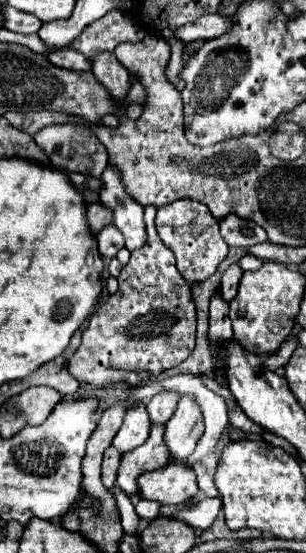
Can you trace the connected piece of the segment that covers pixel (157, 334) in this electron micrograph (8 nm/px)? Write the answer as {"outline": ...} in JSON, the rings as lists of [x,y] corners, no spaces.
{"outline":[[[151,206],[145,208],[147,222],[147,242],[145,246],[131,252],[131,260],[123,266],[119,274],[119,290],[109,296],[107,304],[103,304],[89,318],[89,326],[83,332],[83,342],[77,352],[69,358],[69,372],[79,382],[91,382],[95,386],[109,386],[117,382],[125,384],[141,384],[159,376],[161,372],[181,364],[195,346],[195,304],[191,300],[191,288],[185,278],[175,268],[175,256],[161,244],[155,228],[155,212]]]}

